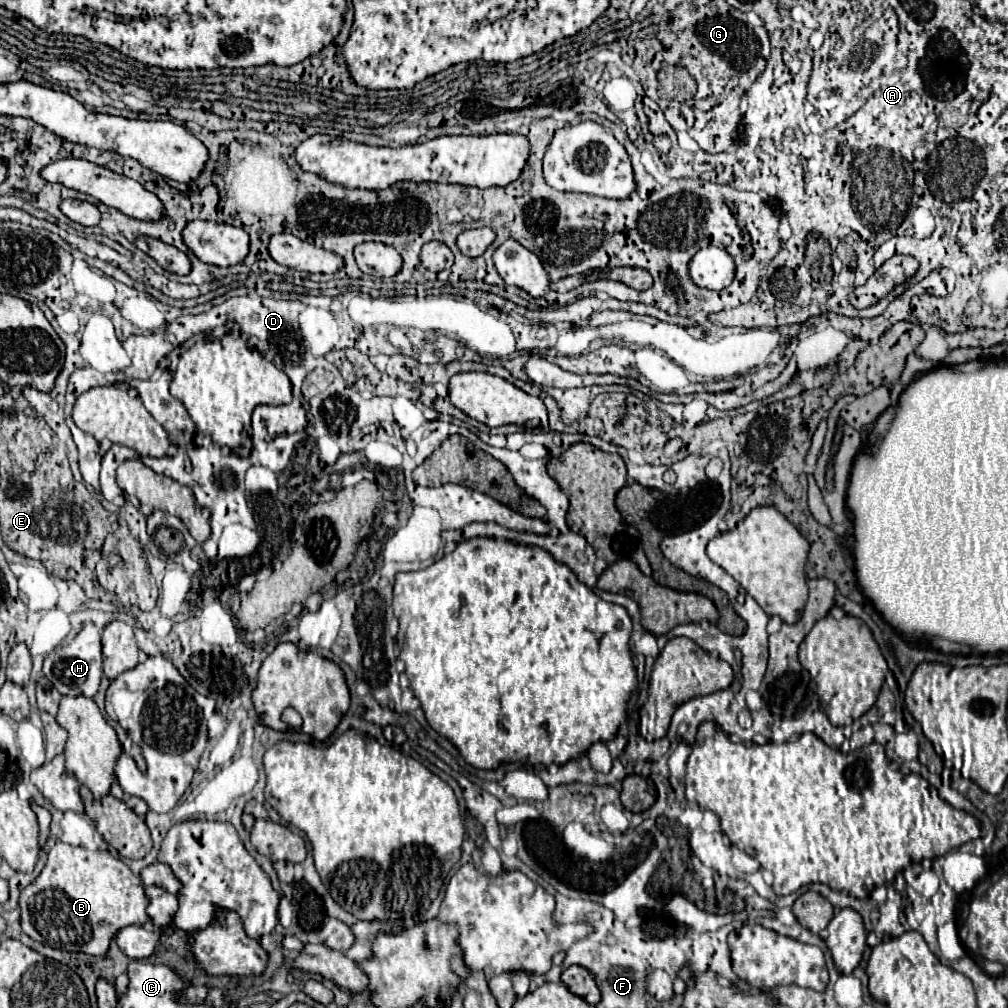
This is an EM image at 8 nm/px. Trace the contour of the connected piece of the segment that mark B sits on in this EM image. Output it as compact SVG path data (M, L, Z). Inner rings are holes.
M56 842L46 854L46 866L34 882L20 892L20 924L32 940L84 954L106 954L112 936L130 924L148 922L148 898L130 868L106 850L90 852L82 846ZM50 888L62 894L50 894Z

